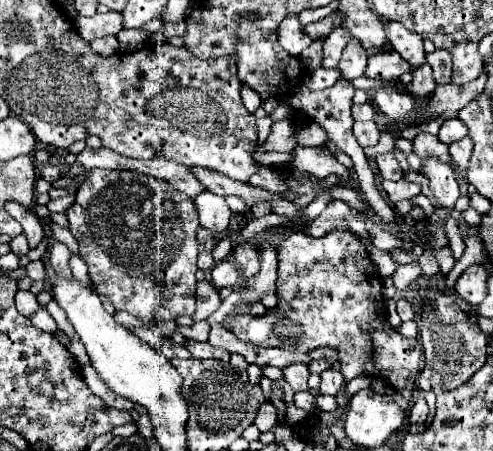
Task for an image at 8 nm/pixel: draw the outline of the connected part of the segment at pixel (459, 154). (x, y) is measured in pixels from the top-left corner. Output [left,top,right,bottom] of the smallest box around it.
[450,138,472,182]

